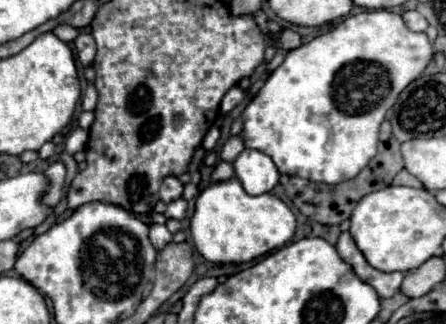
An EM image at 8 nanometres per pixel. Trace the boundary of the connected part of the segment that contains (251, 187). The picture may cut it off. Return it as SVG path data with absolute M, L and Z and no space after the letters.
M244 149L232 165L234 165L236 177L242 181L246 193L250 195L262 195L272 191L280 179L280 173L274 161L262 151Z

